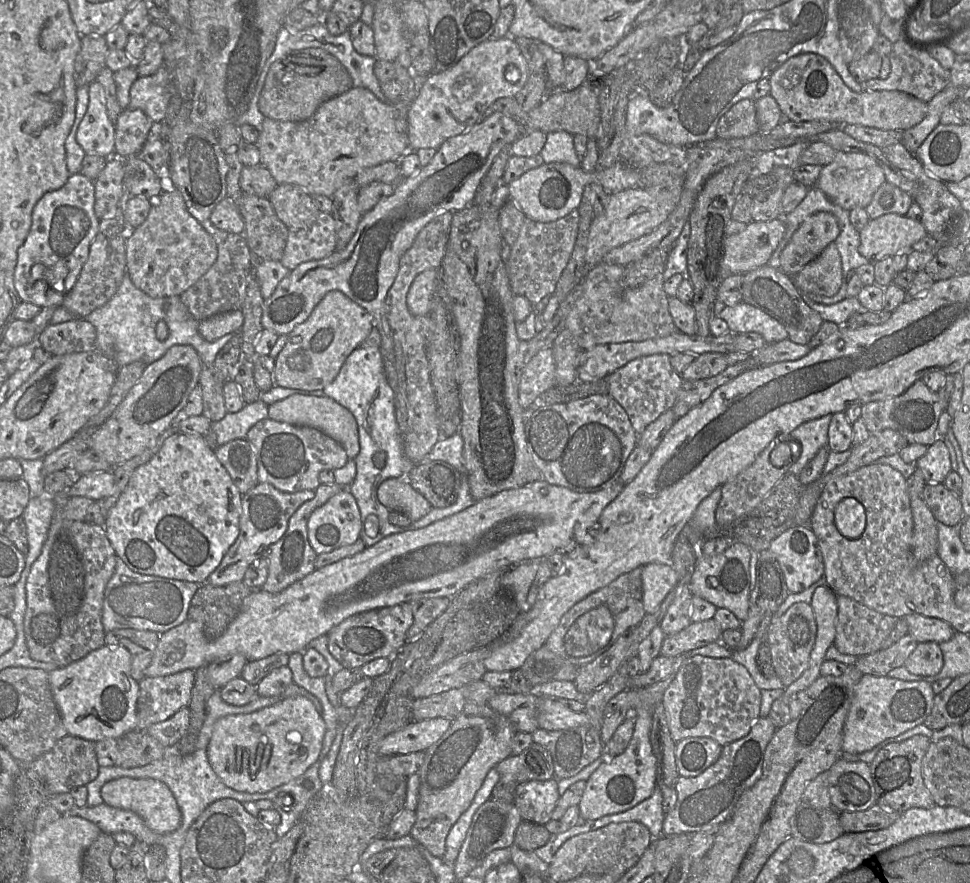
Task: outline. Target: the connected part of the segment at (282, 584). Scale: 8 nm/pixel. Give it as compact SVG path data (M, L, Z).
M336 483L320 484L315 490L315 496L304 502L290 517L288 527L284 535L265 551L268 561L268 576L262 586L262 590L269 593L279 593L295 581L302 579L313 572L315 568L316 552L308 539L308 520L311 513L332 496L340 492L344 487Z

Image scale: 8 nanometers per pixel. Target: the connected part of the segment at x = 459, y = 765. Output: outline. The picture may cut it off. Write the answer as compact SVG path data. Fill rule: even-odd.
M482 679L470 683L463 712L452 721L445 734L425 751L423 765L418 771L420 785L416 820L409 835L438 858L442 858L445 853L446 837L450 829L469 808L488 772L512 754L512 740L517 731L506 716L488 705L490 698L497 692Z

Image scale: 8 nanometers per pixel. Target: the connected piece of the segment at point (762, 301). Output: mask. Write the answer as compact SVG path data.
M769 264L743 274L742 294L742 302L763 310L780 322L788 333L788 339L797 344L808 344L824 321L817 312L805 303L801 291L794 284L792 277Z

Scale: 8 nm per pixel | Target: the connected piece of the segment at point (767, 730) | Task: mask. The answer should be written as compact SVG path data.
M760 716L753 723L749 733L745 737L723 746L718 760L699 776L678 777L675 784L677 803L675 808L665 815L662 836L683 833L694 834L699 831L708 830L713 826L720 826L725 822L731 815L741 796L750 789L761 776L765 750L776 730L776 726L769 717Z

